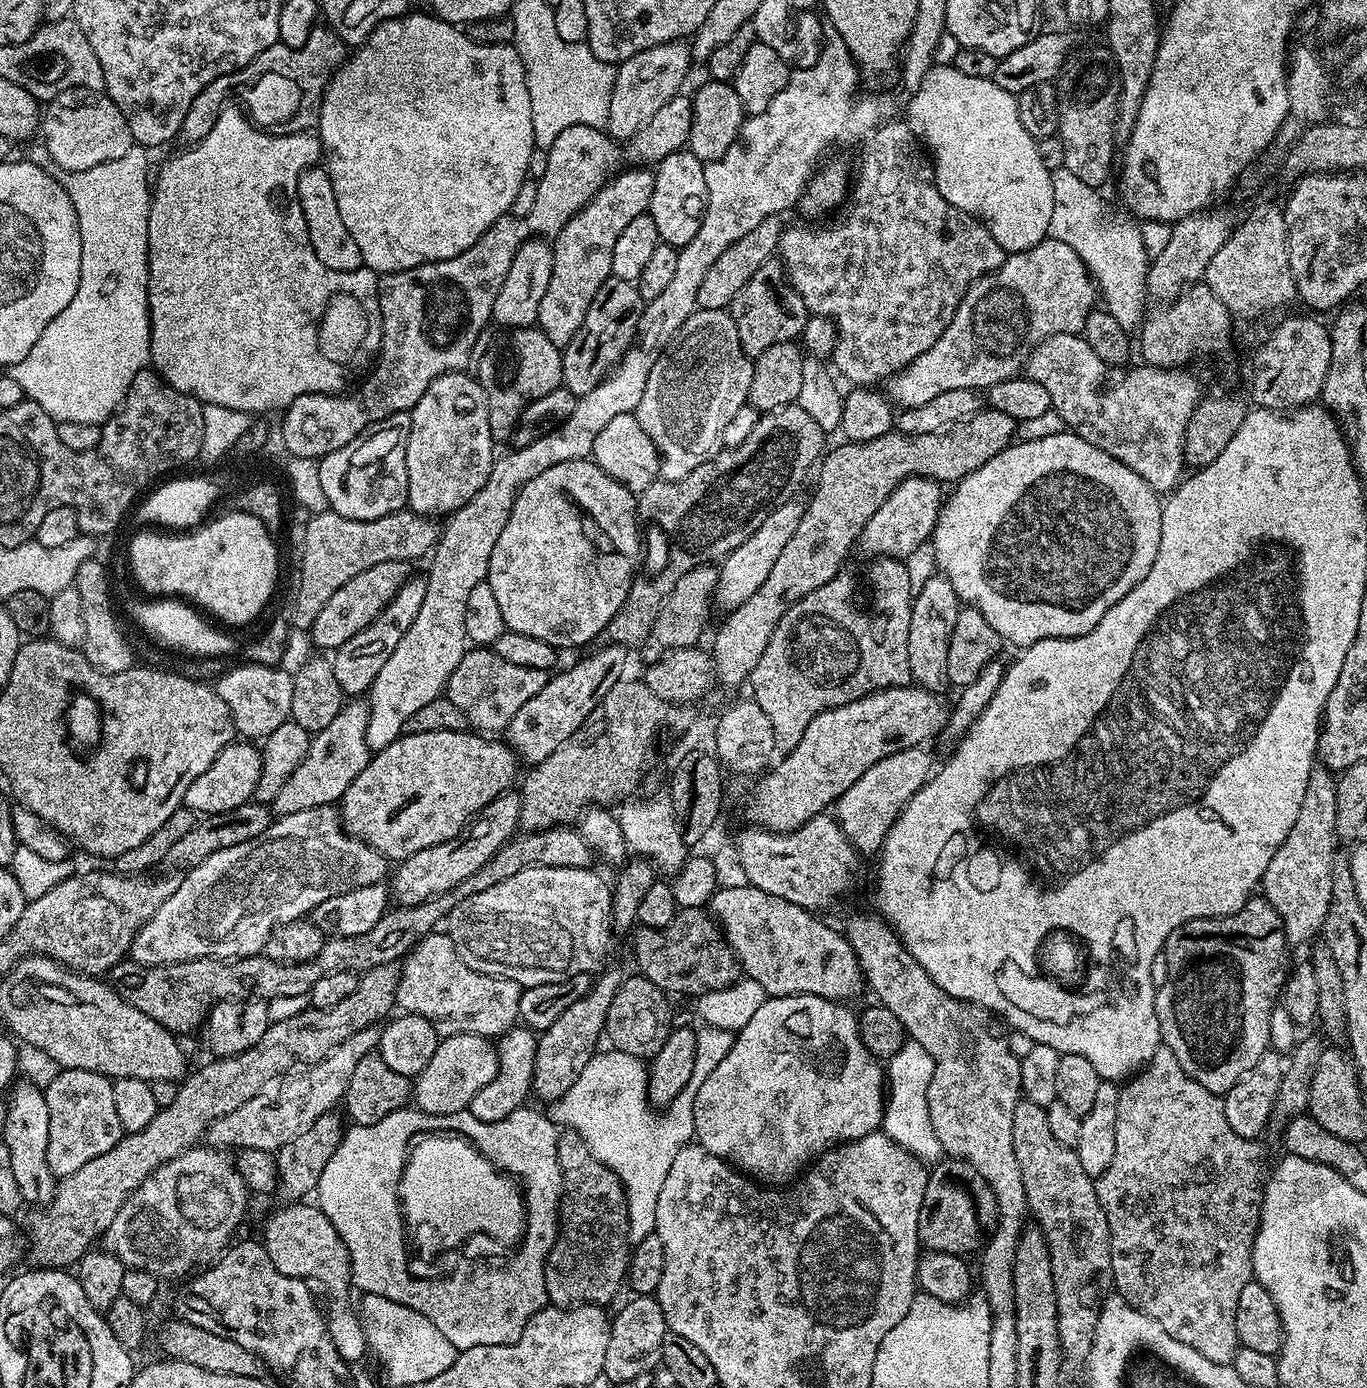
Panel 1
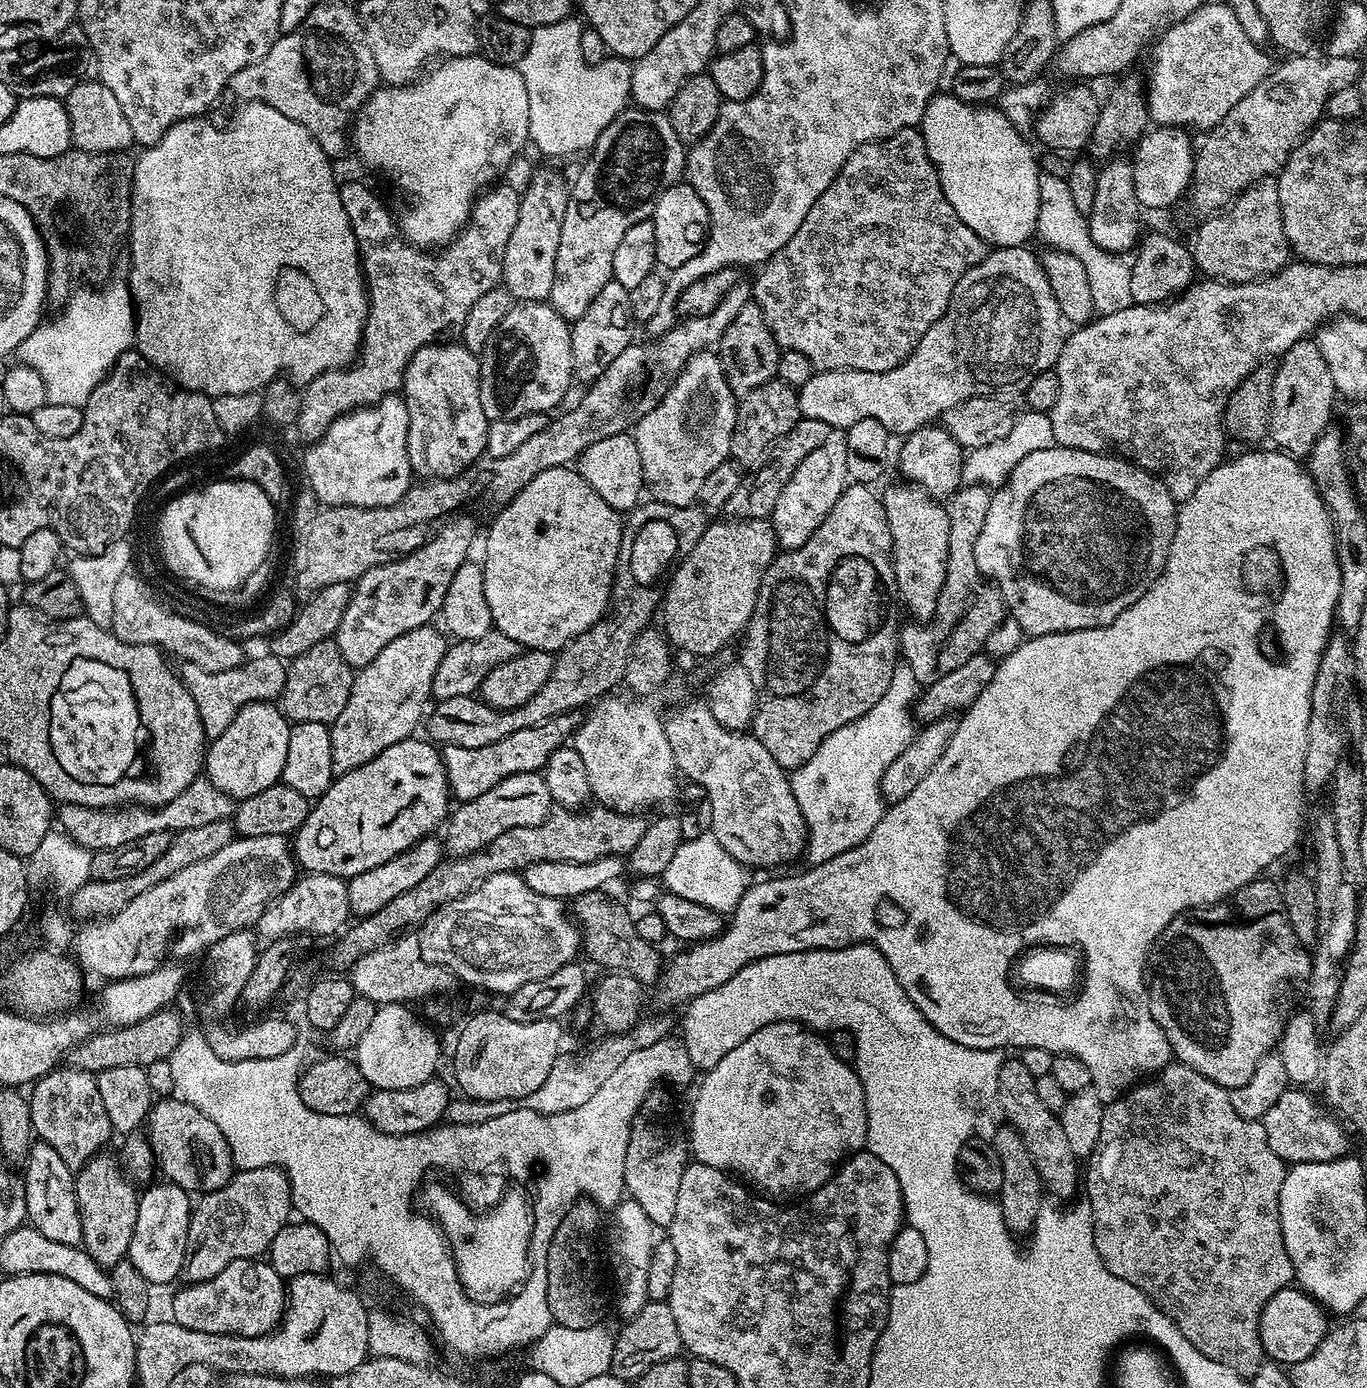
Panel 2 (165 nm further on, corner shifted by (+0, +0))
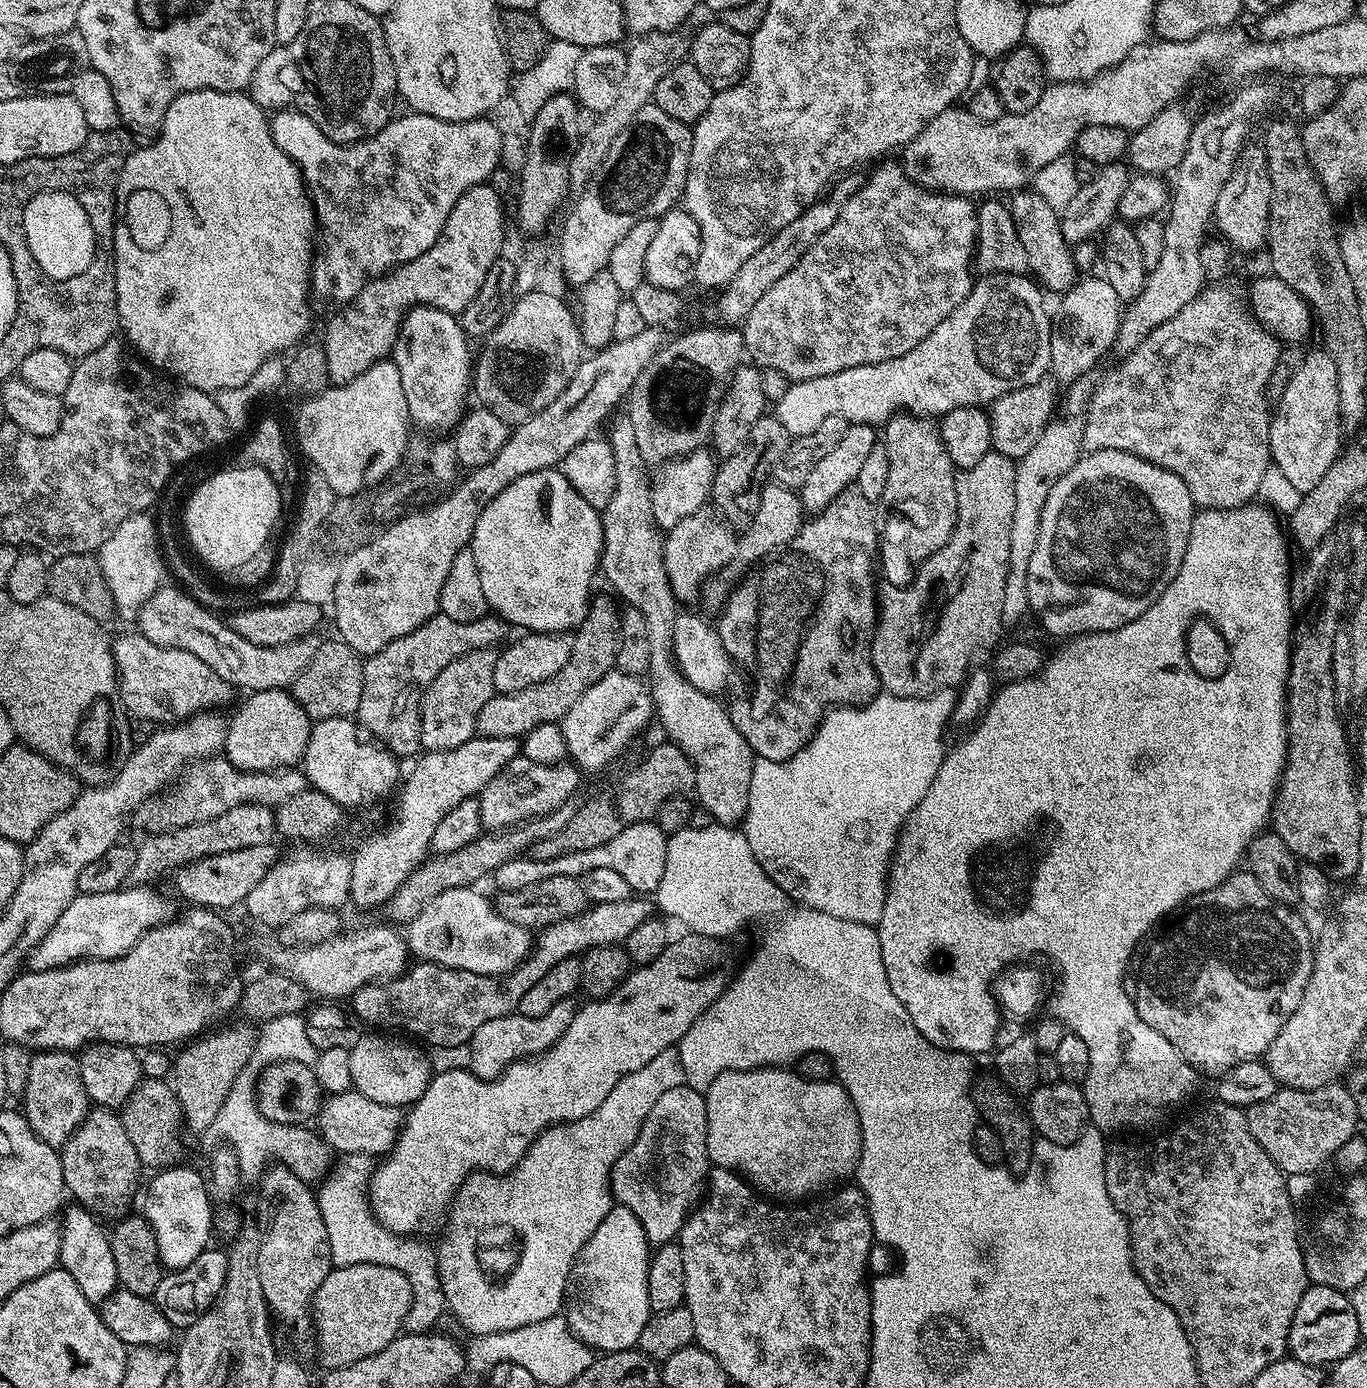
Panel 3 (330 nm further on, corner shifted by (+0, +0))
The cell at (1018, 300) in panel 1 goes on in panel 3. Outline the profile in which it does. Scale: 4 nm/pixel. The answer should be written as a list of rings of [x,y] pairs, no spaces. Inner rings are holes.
[[[993,272],[981,275],[950,318],[938,322],[938,326],[934,326],[932,333],[922,338],[914,350],[886,362],[854,366],[838,374],[822,374],[822,378],[789,383],[786,394],[775,401],[776,420],[786,426],[789,437],[795,438],[818,430],[818,425],[826,422],[826,418],[835,416],[849,424],[883,426],[897,414],[942,418],[950,410],[991,405],[1002,394],[1030,386],[1049,375],[1053,321],[1050,312],[1044,309],[1043,295],[1045,293],[1038,287],[1037,281],[1024,274]]]

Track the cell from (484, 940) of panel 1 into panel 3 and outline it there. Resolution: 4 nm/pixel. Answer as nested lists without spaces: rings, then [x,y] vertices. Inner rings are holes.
[[[475,887],[446,890],[446,894],[438,894],[422,910],[420,914],[406,926],[406,943],[409,953],[417,961],[440,964],[443,968],[460,968],[470,974],[483,976],[505,976],[525,960],[532,950],[534,936],[529,929],[514,922],[507,921],[502,914],[496,912],[496,905],[487,900]]]

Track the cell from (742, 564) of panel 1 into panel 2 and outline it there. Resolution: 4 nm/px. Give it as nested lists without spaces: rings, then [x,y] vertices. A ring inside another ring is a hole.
[[[833,430],[830,438],[818,446],[806,458],[802,458],[802,466],[790,474],[790,482],[778,494],[778,506],[774,506],[772,528],[776,531],[776,543],[787,550],[802,546],[816,531],[818,526],[834,510],[834,502],[842,498],[844,489],[848,487],[848,438],[843,431]]]

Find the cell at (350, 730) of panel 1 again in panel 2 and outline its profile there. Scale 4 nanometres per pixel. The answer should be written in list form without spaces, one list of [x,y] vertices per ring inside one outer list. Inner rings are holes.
[[[424,624],[418,630],[402,634],[402,638],[394,638],[374,662],[353,675],[346,707],[328,730],[332,771],[336,776],[358,770],[358,766],[382,754],[386,746],[409,739],[419,724],[421,727],[432,696],[432,679],[450,643],[449,637],[437,628]]]

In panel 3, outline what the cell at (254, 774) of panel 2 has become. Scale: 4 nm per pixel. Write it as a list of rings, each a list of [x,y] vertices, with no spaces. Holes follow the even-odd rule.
[[[275,688],[253,692],[243,698],[244,705],[230,716],[223,755],[235,768],[247,772],[275,772],[278,768],[299,765],[304,758],[313,721],[308,719],[306,710],[298,706],[291,691]]]

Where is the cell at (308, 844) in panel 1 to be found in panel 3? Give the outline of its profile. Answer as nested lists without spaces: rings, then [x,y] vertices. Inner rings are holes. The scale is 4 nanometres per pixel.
[[[125,886],[118,892],[106,894],[77,894],[74,902],[62,910],[58,922],[50,929],[50,934],[34,946],[31,956],[26,964],[33,972],[42,970],[54,970],[55,968],[67,968],[69,964],[78,960],[113,960],[119,956],[125,956],[128,951],[140,940],[145,932],[151,928],[159,928],[161,924],[171,921],[174,911],[168,905],[168,900],[160,892],[155,892],[152,886]]]

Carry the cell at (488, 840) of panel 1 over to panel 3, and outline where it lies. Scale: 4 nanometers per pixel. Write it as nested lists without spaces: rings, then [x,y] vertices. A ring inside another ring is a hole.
[[[518,755],[480,792],[480,822],[485,829],[503,830],[514,828],[523,820],[550,814],[562,802],[573,799],[580,784],[581,769],[571,762],[563,764],[539,764]]]

